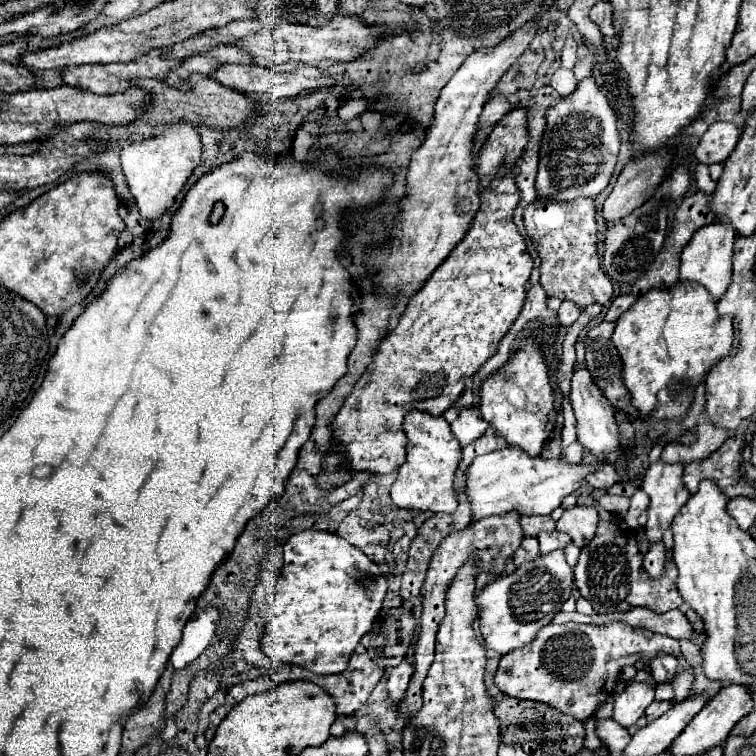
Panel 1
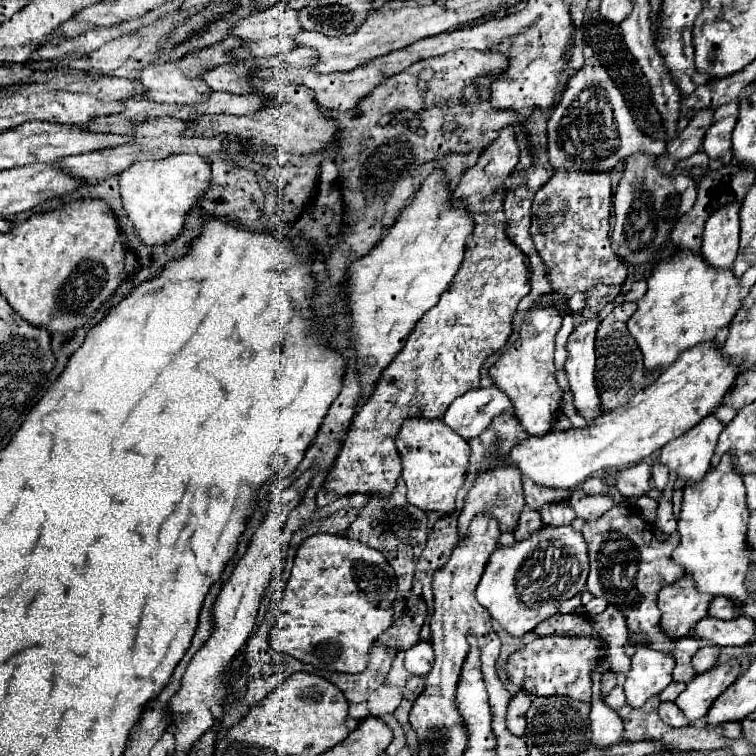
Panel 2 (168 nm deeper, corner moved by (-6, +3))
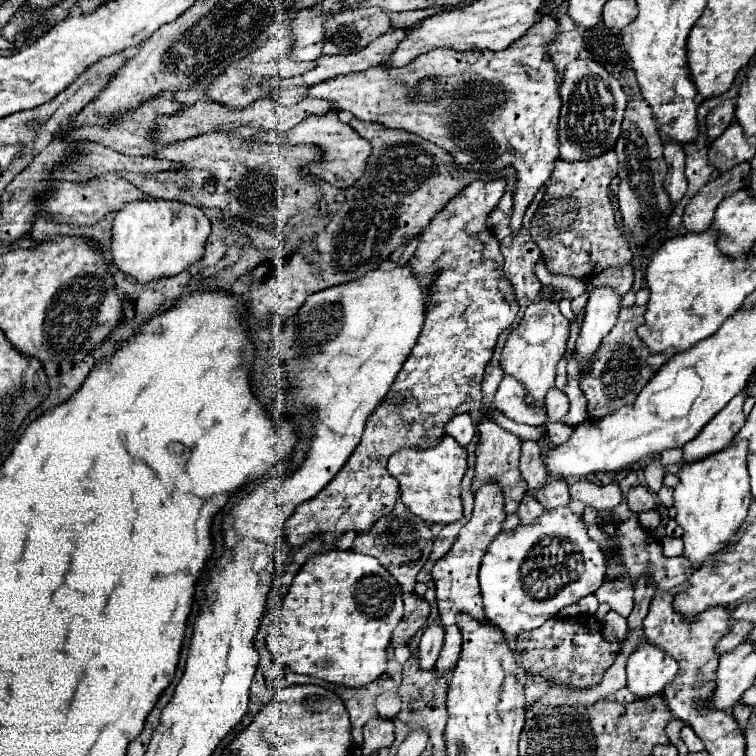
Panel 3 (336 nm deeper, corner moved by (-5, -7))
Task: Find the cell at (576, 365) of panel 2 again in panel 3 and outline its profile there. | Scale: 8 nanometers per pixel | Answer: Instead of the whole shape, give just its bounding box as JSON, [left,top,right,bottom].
[577,286,621,368]

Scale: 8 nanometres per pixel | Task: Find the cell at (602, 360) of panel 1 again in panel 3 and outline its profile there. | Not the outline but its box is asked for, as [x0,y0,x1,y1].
[581,306,677,420]

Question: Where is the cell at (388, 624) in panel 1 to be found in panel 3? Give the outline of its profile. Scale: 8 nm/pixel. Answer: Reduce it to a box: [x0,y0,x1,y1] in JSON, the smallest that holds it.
[395,596,429,640]

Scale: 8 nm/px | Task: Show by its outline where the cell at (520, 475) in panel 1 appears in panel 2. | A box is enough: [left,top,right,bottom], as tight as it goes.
[504,342,736,490]

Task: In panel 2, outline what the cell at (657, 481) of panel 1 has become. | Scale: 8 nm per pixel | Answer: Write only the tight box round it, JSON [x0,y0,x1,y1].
[658,416,724,486]

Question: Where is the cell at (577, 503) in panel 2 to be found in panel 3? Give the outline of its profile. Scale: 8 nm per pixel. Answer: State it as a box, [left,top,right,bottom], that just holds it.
[569,480,621,510]

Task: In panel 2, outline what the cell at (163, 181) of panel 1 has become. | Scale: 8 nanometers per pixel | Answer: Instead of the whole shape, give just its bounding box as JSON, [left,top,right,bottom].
[120,154,210,244]

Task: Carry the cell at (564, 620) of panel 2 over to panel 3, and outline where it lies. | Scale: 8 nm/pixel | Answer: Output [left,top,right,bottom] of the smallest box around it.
[517,614,621,688]

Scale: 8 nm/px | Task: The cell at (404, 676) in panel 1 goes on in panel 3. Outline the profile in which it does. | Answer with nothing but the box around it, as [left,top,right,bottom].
[419,620,445,668]

